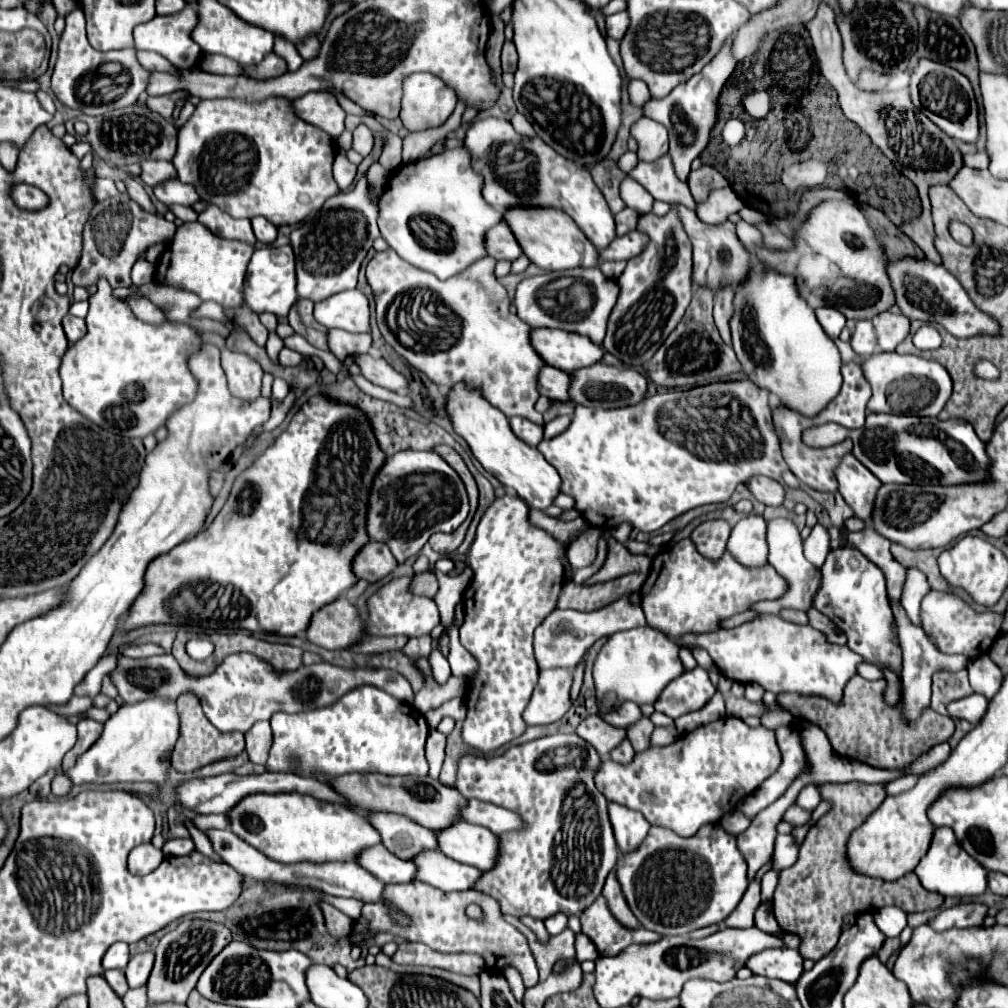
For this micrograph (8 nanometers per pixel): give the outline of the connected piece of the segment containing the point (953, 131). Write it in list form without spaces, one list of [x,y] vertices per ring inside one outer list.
[[[920,59],[920,65],[912,73],[910,91],[912,91],[914,105],[918,105],[924,111],[924,115],[930,121],[934,121],[952,139],[956,139],[960,143],[978,141],[978,133],[980,133],[978,103],[976,103],[976,95],[974,95],[974,89],[968,81],[968,77],[964,77],[962,73],[958,73],[956,69],[952,69],[944,63]]]

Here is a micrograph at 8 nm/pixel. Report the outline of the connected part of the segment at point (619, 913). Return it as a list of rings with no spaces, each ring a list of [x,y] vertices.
[[[616,869],[610,871],[602,895],[606,897],[608,907],[612,909],[612,913],[614,913],[620,921],[624,921],[624,925],[638,925],[638,919],[634,917],[634,913],[630,911],[630,907],[628,907],[624,895],[622,895],[620,883],[618,883],[618,879],[616,879]]]

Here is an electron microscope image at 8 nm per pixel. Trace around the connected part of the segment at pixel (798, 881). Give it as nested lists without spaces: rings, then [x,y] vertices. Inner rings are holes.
[[[858,781],[826,783],[820,785],[820,793],[822,799],[830,799],[834,805],[830,813],[820,817],[820,821],[810,827],[806,839],[800,845],[798,861],[792,867],[780,871],[772,899],[772,909],[778,925],[786,933],[796,933],[802,937],[800,953],[804,959],[812,961],[818,961],[834,949],[842,931],[842,917],[846,913],[874,913],[884,905],[898,905],[906,913],[914,913],[938,909],[944,901],[942,895],[926,891],[912,871],[896,881],[884,881],[852,871],[846,853],[848,839],[852,831],[880,807],[886,797],[884,785],[866,785]]]

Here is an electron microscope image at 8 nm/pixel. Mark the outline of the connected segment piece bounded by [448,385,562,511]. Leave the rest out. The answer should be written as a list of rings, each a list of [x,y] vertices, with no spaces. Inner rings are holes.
[[[456,385],[456,389],[450,389],[448,393],[448,413],[452,417],[454,431],[466,439],[474,457],[504,487],[514,489],[516,495],[536,511],[544,511],[554,503],[554,497],[560,493],[560,485],[562,485],[558,471],[540,455],[536,447],[524,445],[524,441],[520,441],[512,433],[508,425],[508,417],[500,413],[500,409],[488,405],[488,401],[480,397],[480,393],[466,391],[464,385]]]

